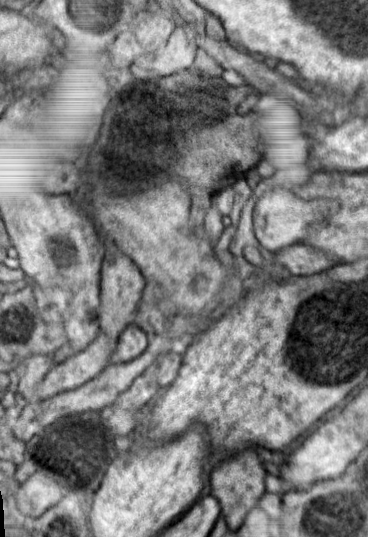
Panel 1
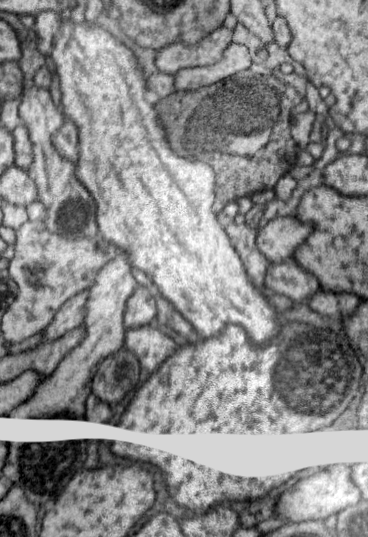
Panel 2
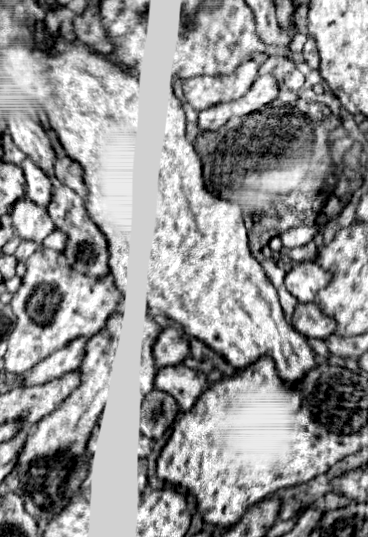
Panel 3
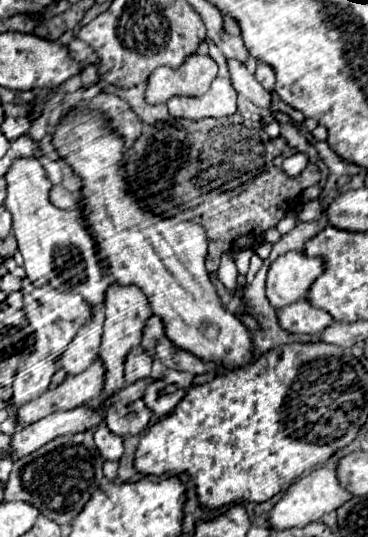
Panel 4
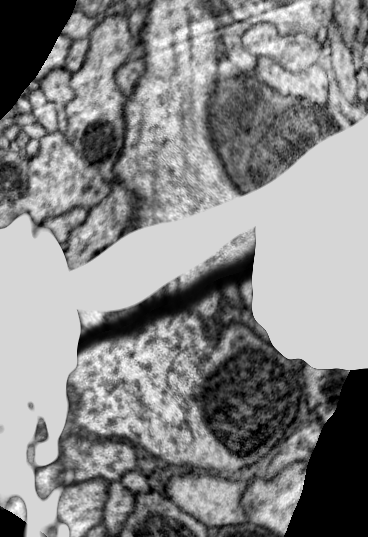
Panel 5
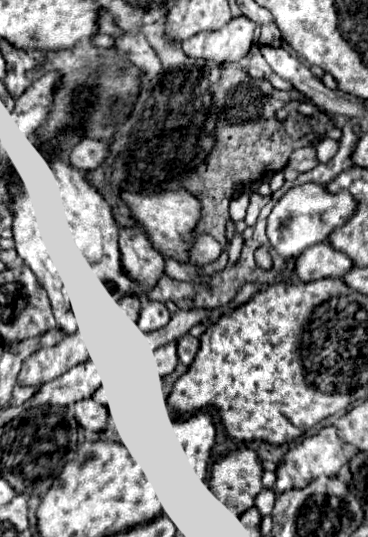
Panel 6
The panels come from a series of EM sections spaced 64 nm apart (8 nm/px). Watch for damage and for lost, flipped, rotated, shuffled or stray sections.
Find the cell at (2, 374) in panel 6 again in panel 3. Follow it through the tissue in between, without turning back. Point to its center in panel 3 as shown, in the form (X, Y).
(56, 306)

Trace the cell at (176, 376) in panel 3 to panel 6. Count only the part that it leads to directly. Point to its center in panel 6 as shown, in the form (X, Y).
(188, 347)

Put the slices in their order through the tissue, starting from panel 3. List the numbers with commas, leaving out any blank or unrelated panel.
3, 2, 5, 4, 1, 6

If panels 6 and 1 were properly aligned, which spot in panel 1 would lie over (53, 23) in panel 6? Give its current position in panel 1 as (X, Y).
(21, 46)

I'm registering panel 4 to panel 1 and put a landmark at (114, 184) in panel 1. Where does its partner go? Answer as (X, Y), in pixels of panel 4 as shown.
(129, 211)

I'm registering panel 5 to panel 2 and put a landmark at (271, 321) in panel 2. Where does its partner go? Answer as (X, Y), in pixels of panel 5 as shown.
(225, 323)

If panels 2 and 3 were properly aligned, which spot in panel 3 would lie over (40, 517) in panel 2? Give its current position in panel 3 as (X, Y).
(44, 526)

